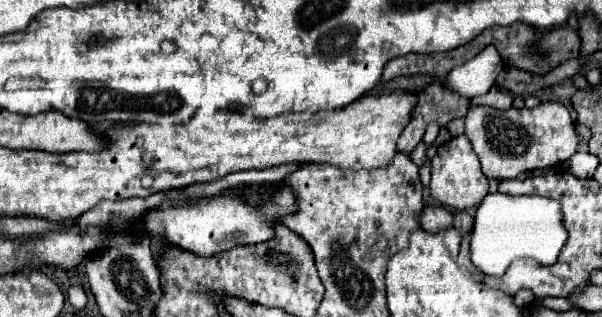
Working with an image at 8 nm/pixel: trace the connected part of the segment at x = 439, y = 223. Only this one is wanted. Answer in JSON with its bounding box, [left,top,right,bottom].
[419,205,453,231]

